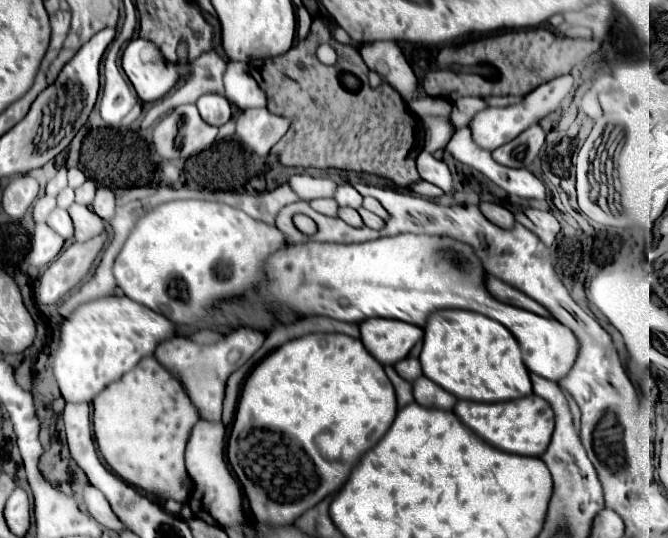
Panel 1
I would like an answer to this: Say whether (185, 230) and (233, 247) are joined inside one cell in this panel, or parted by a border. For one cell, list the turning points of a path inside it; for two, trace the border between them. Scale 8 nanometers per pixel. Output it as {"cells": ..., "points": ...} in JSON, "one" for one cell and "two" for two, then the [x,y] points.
{"cells":"one","points":[[197,239]]}

